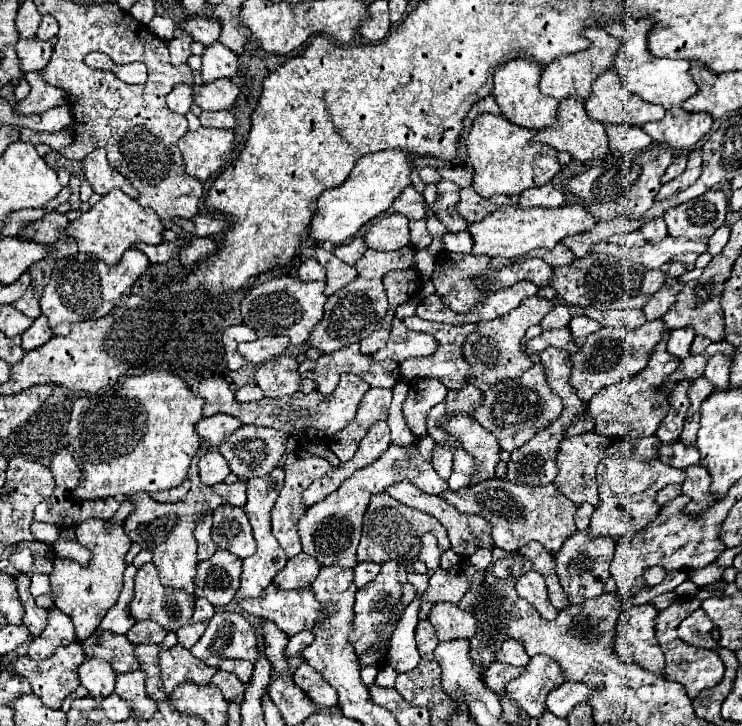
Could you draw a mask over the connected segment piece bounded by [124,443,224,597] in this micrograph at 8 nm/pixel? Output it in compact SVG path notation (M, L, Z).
M202 443L200 451L192 459L190 469L188 469L188 479L190 479L192 487L190 487L190 491L186 493L186 497L182 501L178 501L178 503L160 503L154 501L148 493L136 493L136 495L132 495L136 509L124 521L124 529L126 529L126 535L130 537L130 541L138 543L142 549L152 553L152 563L156 565L156 569L160 573L160 583L164 587L170 587L170 589L180 589L190 597L194 597L194 577L196 577L196 563L198 563L194 529L196 529L198 521L208 511L214 511L216 507L224 505L224 499L220 495L216 495L212 491L212 487L204 485L198 479L196 463L198 463L200 455L204 455L208 449L210 449L208 443Z

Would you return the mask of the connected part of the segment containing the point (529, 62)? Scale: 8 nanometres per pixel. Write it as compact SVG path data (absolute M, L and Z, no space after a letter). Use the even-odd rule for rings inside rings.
M516 57L516 59L504 63L496 71L492 95L496 97L496 101L502 109L502 115L510 123L526 127L526 129L534 129L534 131L556 125L558 101L552 99L552 97L546 97L544 93L540 93L540 89L538 89L540 73L542 73L542 65L538 61L534 61L532 57Z

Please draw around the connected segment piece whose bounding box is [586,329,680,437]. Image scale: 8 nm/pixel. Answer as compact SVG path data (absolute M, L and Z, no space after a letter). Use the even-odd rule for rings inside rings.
M670 329L664 331L662 341L656 345L656 349L652 349L648 365L634 375L632 379L624 379L620 383L614 383L610 387L604 387L602 391L598 391L592 401L588 403L588 413L594 417L596 427L594 431L606 437L614 437L614 435L654 435L660 421L668 415L670 411L670 403L668 403L668 391L662 393L660 389L656 389L658 383L662 383L672 371L676 371L678 367L678 359L674 355L670 355L666 351L666 343L670 339Z

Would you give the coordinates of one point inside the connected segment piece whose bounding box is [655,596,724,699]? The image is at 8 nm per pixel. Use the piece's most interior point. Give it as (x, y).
(697, 669)

